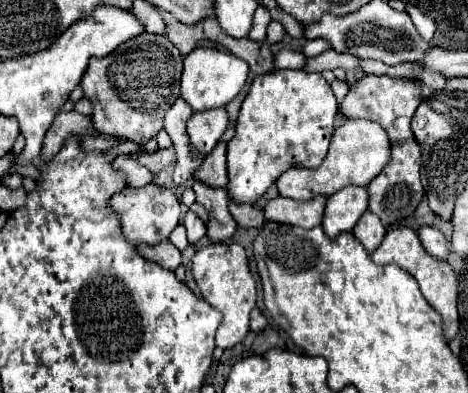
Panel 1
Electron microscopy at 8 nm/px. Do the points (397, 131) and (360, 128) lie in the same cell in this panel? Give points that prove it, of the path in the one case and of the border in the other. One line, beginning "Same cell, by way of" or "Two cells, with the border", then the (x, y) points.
Two cells, with the border (344, 118), (362, 118), (376, 121), (386, 131), (390, 143), (392, 143), (390, 163), (386, 165), (383, 173), (372, 179), (369, 184)

